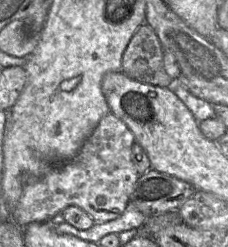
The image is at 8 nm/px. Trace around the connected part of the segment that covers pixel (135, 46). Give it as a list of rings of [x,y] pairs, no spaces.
[[[146,23],[142,24],[130,40],[122,57],[122,72],[138,82],[167,88],[173,79],[166,73],[163,64],[164,50],[155,31]]]

